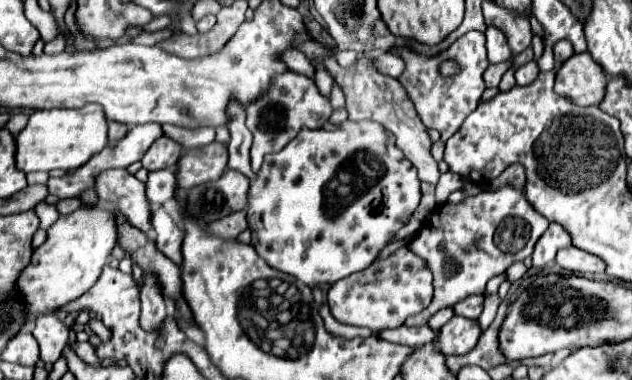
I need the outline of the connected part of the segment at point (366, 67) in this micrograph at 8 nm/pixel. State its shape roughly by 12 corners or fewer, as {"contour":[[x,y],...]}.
{"contour":[[295,40],[330,69],[352,121],[392,131],[420,181],[438,185],[432,139],[404,87],[366,55],[342,69],[315,40]]}

